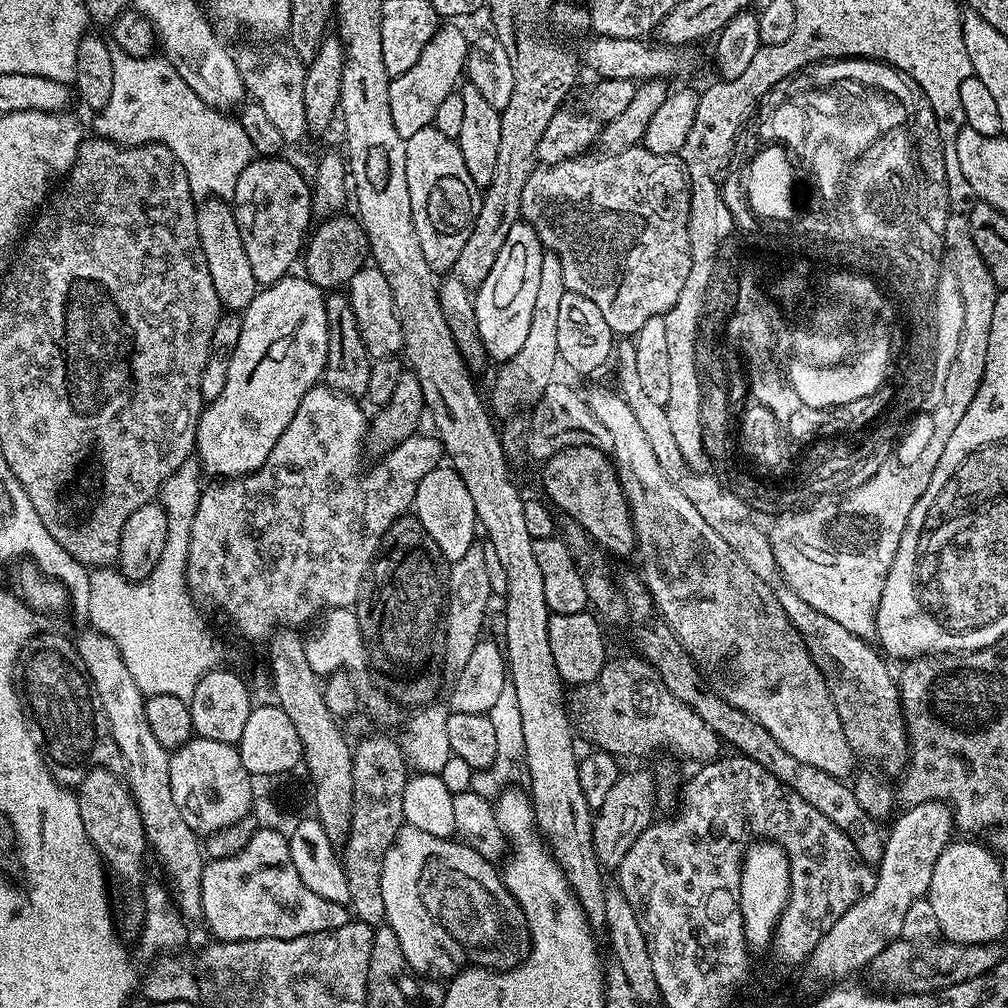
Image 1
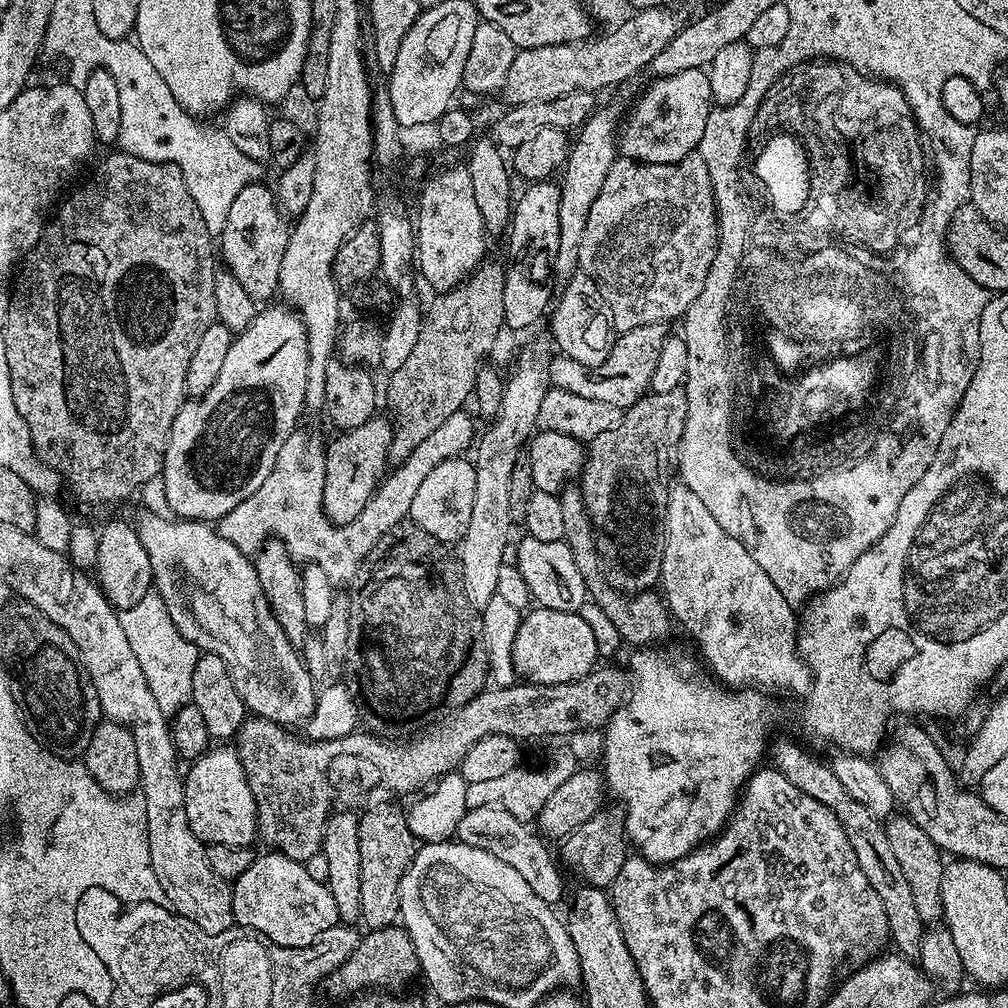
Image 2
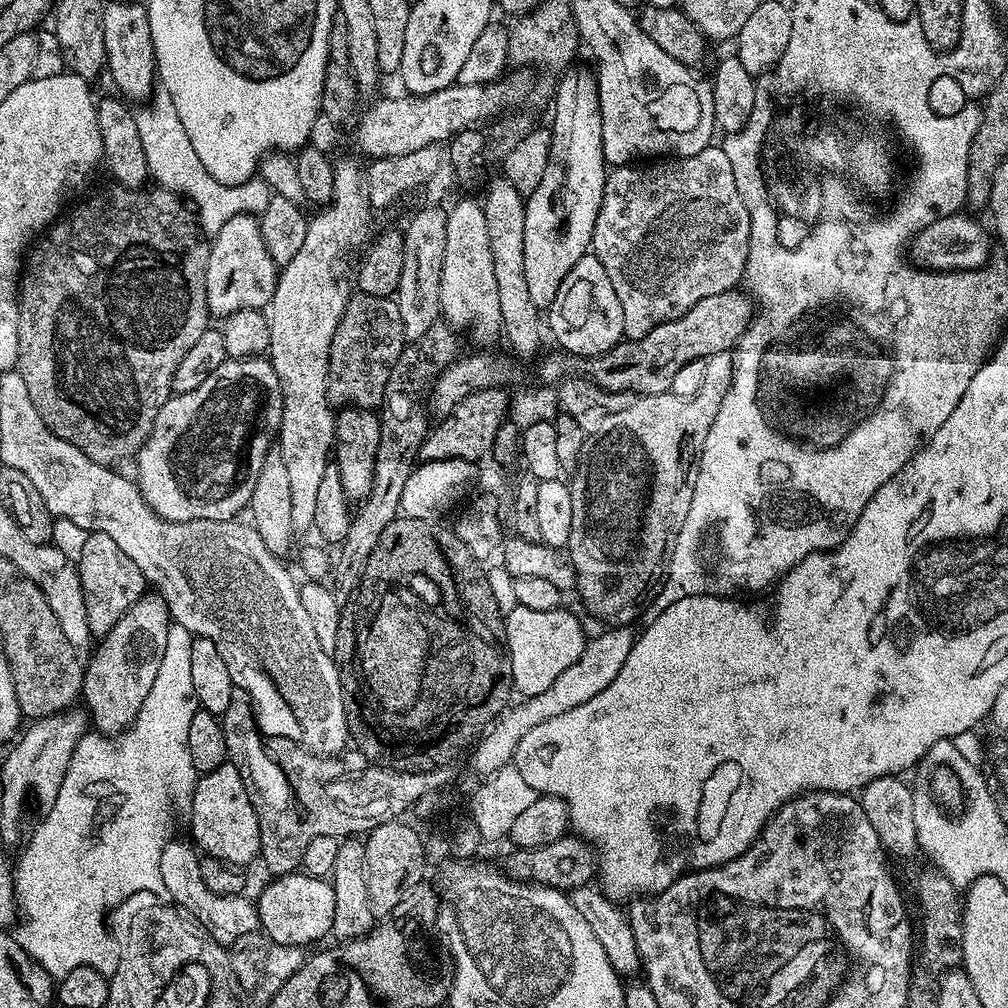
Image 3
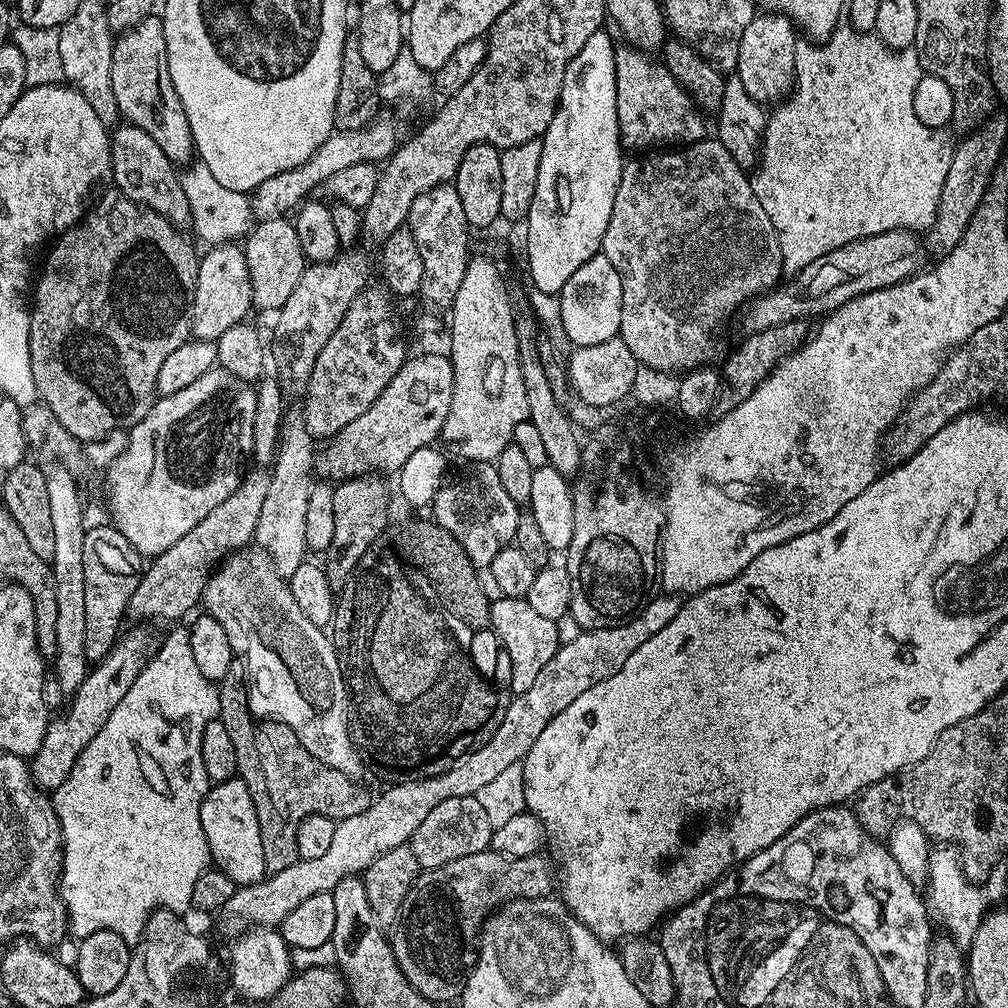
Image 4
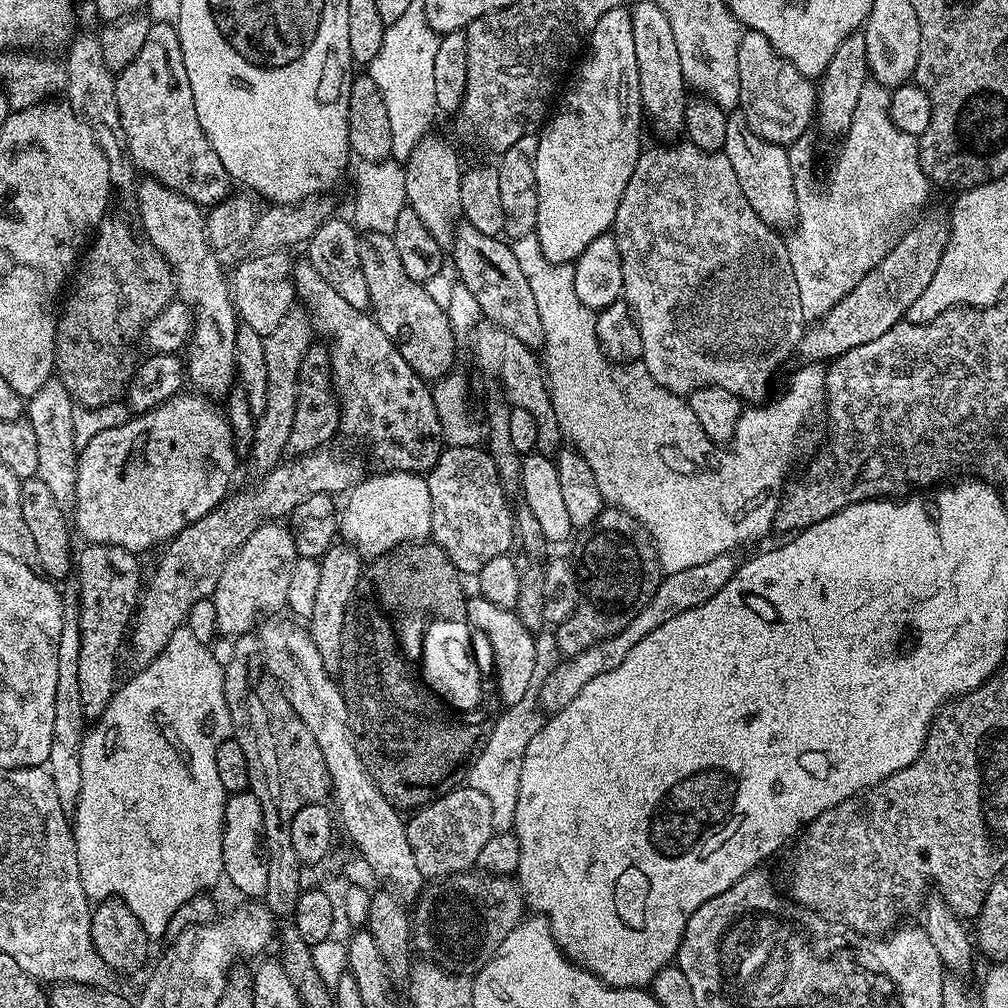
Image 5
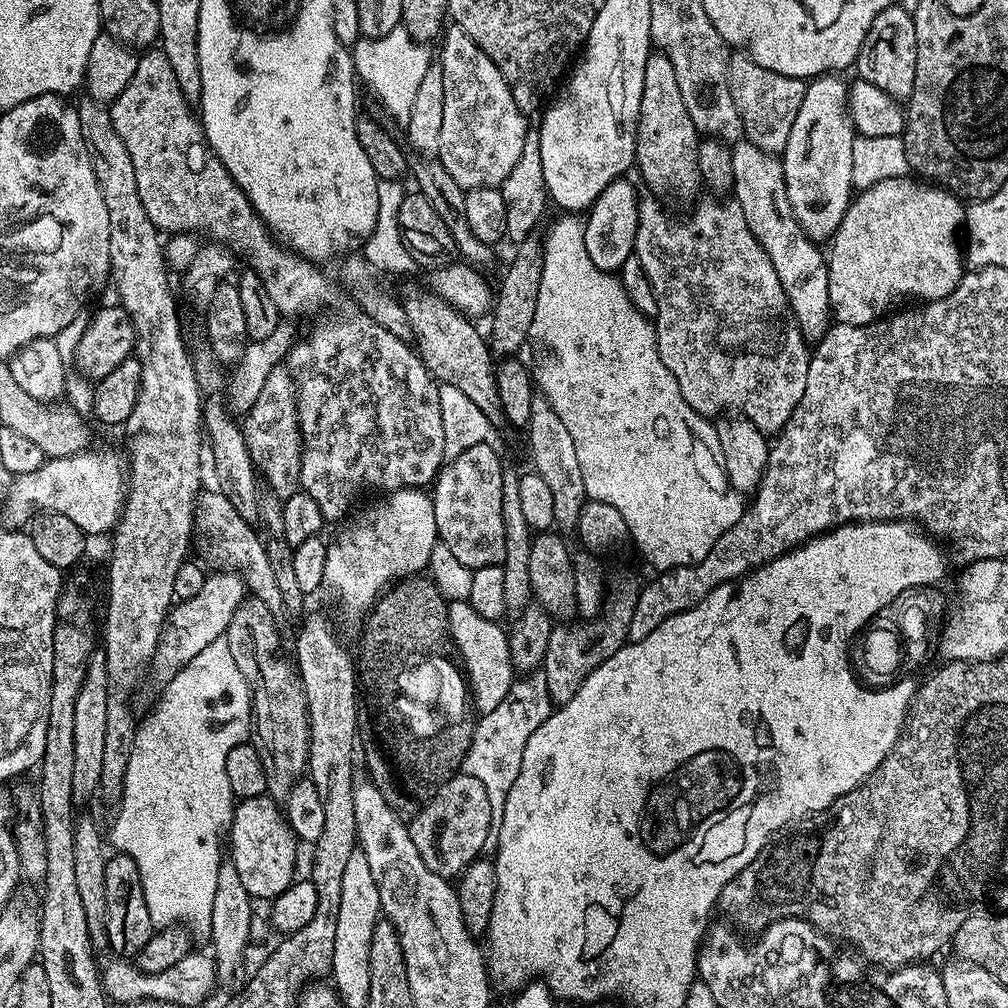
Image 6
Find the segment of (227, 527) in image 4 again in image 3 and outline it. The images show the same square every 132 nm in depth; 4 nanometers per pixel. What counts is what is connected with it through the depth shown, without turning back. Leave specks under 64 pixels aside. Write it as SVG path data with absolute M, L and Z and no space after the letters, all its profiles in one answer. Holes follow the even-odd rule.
M145 594L126 610L126 614L122 614L122 618L118 618L114 630L99 641L96 657L87 661L84 669L82 693L83 707L95 731L119 734L134 722L146 694L150 694L150 686L154 686L154 678L158 678L169 627L170 617L164 599L158 594Z

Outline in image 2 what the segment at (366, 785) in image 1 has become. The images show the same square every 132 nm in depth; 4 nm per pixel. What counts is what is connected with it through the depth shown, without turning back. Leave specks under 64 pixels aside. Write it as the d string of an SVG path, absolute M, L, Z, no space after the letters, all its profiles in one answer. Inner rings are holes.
M376 804L359 813L358 846L362 850L362 910L365 929L391 928L400 918L400 883L416 856L417 838L407 825L405 809L396 804Z

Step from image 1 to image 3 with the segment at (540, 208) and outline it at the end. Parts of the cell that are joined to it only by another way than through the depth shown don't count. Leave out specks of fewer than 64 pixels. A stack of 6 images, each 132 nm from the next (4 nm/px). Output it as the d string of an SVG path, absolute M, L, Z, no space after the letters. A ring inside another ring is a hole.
M709 146L706 150L698 150L698 154L693 156L664 158L659 162L644 162L639 166L613 167L607 173L604 181L602 206L598 210L598 218L594 222L590 252L591 255L598 258L598 262L602 262L602 266L606 270L606 278L610 278L610 286L614 286L614 294L618 294L618 302L622 302L624 336L628 338L645 336L647 332L654 330L656 324L670 322L674 318L686 314L686 310L693 308L702 298L706 298L710 294L733 291L744 277L750 230L750 214L743 206L738 190L735 189L734 172L730 168L729 159L726 158L726 154L720 146Z

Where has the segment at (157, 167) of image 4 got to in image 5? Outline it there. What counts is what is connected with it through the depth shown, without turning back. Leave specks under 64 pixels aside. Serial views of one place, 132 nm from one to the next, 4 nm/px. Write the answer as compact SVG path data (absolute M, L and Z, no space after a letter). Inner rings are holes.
M144 178L135 185L143 235L168 259L176 273L176 290L183 303L194 306L192 334L186 345L186 376L197 393L224 398L237 383L236 329L238 317L232 302L229 277L224 276L217 249L208 240L206 212L188 196L167 188L162 182Z

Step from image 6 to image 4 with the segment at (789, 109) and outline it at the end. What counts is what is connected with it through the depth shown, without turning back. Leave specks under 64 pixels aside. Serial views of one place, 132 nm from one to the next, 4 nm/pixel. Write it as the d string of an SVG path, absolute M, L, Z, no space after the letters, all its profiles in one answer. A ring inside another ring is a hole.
M771 10L753 16L750 26L742 33L738 58L734 69L735 79L742 82L746 94L761 102L779 101L792 91L796 79L797 25L792 17Z

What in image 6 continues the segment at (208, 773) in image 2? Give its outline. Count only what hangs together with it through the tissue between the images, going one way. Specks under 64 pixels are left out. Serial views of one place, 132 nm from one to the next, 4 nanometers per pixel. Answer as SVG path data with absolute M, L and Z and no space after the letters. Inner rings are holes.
M265 794L239 801L232 814L231 836L230 862L238 870L238 879L253 901L271 902L293 884L297 875L295 872L298 841L292 833L285 813L271 796Z

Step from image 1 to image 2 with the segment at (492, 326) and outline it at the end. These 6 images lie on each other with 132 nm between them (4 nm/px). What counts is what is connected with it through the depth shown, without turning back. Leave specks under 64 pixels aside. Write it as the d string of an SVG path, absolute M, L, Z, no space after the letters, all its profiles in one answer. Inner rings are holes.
M532 182L527 185L524 193L519 193L514 204L512 222L506 233L508 240L508 260L504 274L504 323L511 328L528 328L540 320L540 315L547 313L553 299L552 288L548 279L553 279L552 260L560 245L560 190L552 182Z

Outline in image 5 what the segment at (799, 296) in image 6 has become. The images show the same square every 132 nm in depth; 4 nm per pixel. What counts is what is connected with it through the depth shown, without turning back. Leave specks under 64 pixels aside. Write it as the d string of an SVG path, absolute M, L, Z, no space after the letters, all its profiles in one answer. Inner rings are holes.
M736 110L729 115L723 154L726 158L730 158L730 166L734 166L734 174L738 174L738 186L742 186L742 194L746 194L746 202L750 202L754 214L758 214L758 218L762 218L766 226L777 230L794 229L799 214L798 198L795 197L798 176L795 171L792 173L792 160L788 157L788 152L789 149L785 145L771 144L762 139L744 120L743 112Z

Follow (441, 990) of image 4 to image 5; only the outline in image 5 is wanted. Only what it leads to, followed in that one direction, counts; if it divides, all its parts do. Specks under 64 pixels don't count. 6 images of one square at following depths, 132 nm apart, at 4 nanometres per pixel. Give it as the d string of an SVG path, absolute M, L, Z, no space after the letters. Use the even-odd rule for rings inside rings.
M483 870L459 872L425 883L413 904L416 904L410 908L413 949L421 952L425 961L457 974L479 972L485 959L498 950L502 938L506 938L506 934L510 934L510 930L514 930L514 926L526 916L524 895L520 892L519 883L512 876L494 876Z

